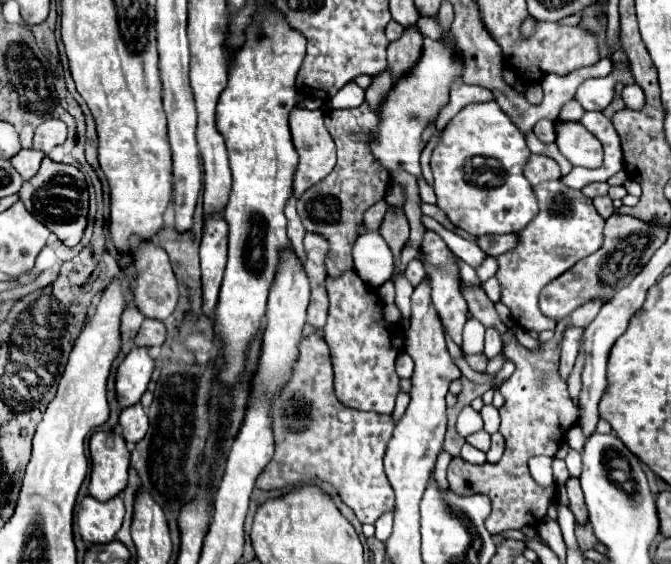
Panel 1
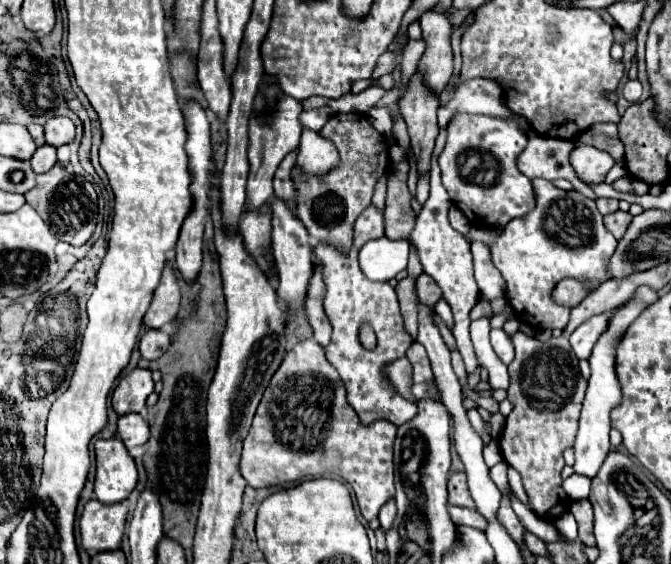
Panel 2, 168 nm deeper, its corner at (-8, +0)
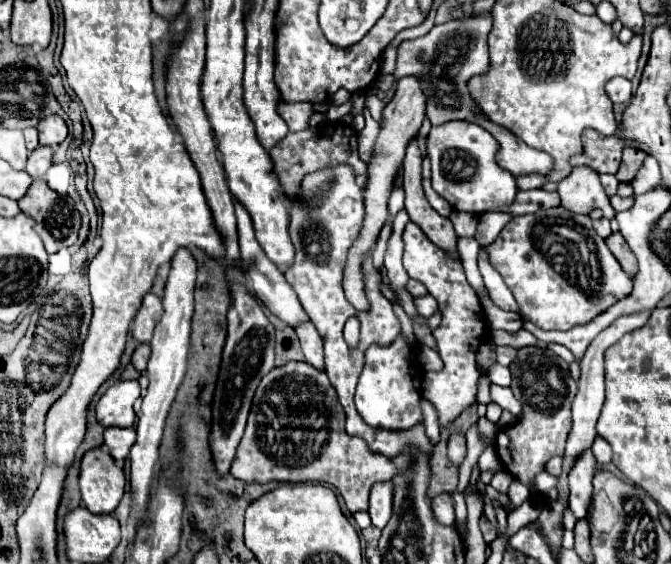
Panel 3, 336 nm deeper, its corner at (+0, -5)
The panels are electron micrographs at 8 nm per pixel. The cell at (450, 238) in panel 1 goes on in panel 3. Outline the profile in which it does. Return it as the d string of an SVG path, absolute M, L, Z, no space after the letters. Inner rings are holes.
M396 187L390 195L390 203L388 203L388 209L392 215L396 215L400 209L404 209L404 189Z

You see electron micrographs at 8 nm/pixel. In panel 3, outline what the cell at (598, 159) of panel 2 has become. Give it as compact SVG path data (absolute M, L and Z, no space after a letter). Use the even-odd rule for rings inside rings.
M576 167L566 179L558 183L558 193L562 207L572 213L590 215L592 209L602 209L606 219L614 219L616 215L600 185L598 173L592 173L592 169Z

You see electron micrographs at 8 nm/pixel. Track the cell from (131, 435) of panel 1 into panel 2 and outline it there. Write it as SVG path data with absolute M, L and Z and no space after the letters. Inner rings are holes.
M124 414L118 420L118 434L126 448L134 448L148 442L150 424L140 414Z

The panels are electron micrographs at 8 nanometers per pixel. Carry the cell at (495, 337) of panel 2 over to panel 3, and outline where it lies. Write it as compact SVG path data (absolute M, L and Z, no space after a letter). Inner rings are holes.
M494 363L488 371L488 377L494 385L500 385L500 387L508 387L510 385L510 369L508 367L502 367L500 363Z

